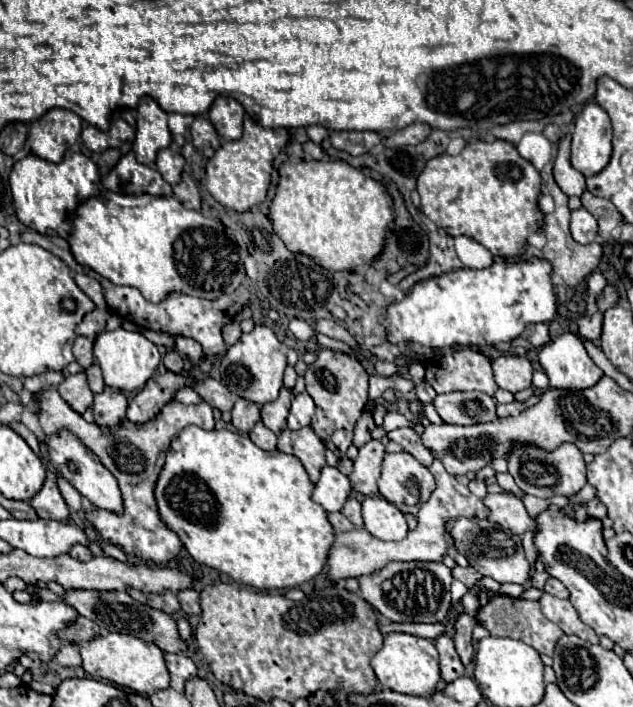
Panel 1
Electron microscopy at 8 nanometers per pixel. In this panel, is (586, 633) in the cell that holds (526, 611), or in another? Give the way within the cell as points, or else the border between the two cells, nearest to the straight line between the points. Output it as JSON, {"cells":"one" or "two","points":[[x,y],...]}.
{"cells":"two","points":[[539,601],[543,614],[551,622],[555,622],[563,630],[564,635]]}

